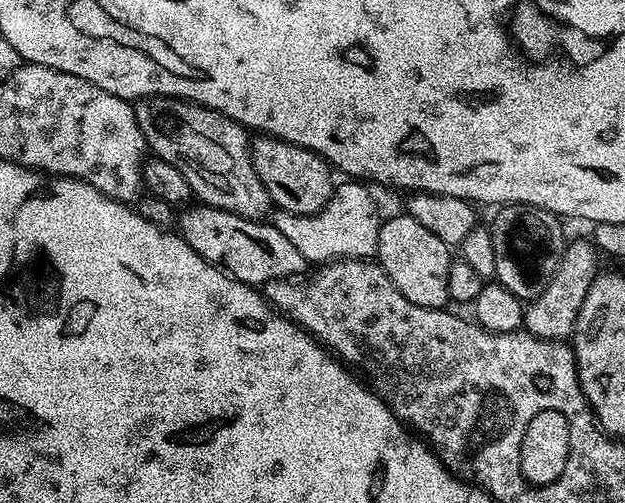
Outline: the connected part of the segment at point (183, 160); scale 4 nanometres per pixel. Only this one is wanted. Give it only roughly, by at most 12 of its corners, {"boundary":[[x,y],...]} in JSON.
{"boundary":[[201,104],[134,107],[151,155],[199,203],[264,220],[273,202],[241,124]]}

